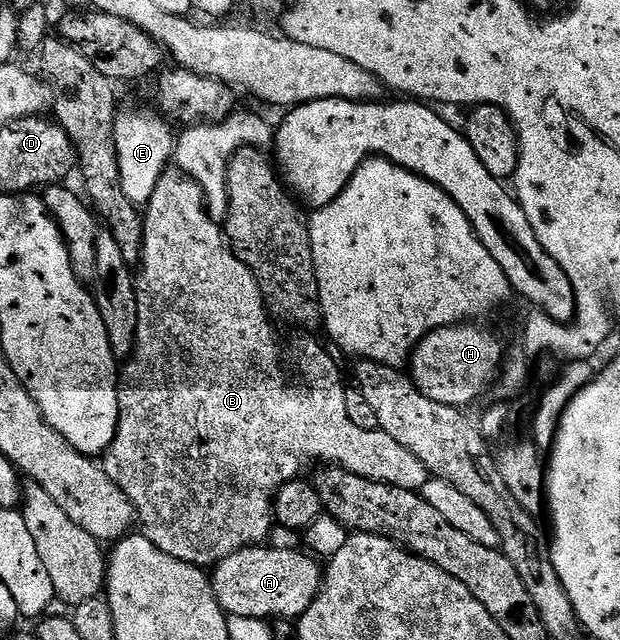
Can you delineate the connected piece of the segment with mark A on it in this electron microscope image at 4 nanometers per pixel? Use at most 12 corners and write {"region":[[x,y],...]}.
{"region":[[247,546],[211,567],[229,616],[299,620],[322,566]]}

